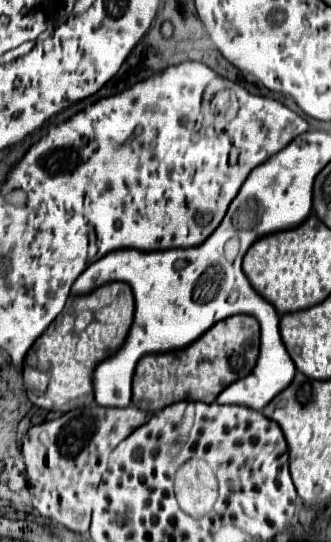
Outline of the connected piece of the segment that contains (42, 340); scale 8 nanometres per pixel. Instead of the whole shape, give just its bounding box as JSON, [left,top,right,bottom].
[23,282,135,412]

